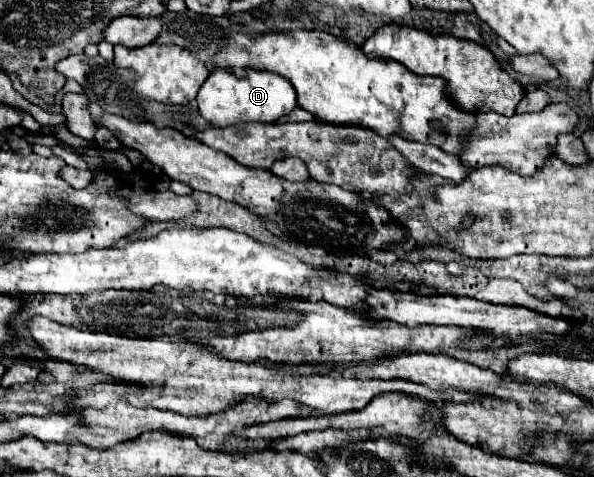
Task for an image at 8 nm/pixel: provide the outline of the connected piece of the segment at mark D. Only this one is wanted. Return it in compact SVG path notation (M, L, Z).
M251 69L247 77L239 79L231 71L213 71L207 81L201 85L197 93L199 113L205 121L213 123L215 127L227 127L235 123L275 123L279 117L287 115L297 107L297 95L291 83L285 77L271 73L271 71L255 71Z

